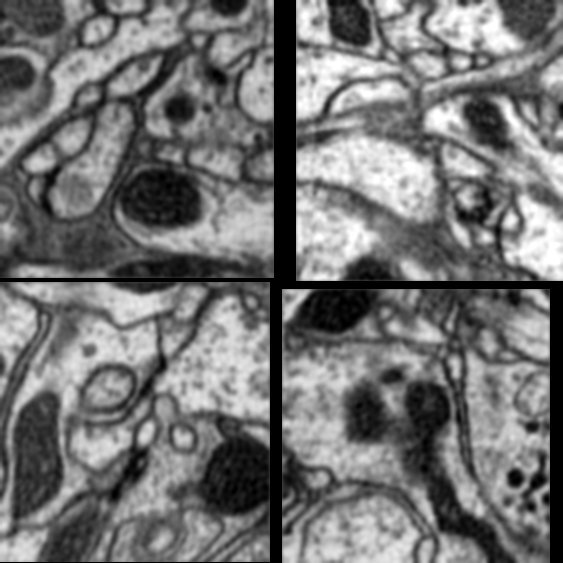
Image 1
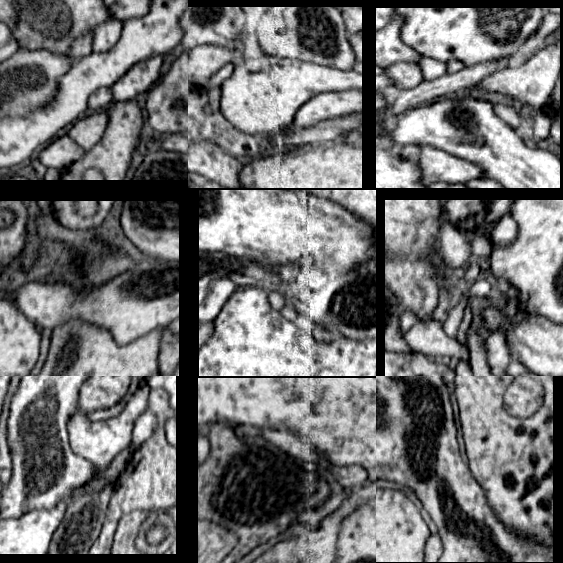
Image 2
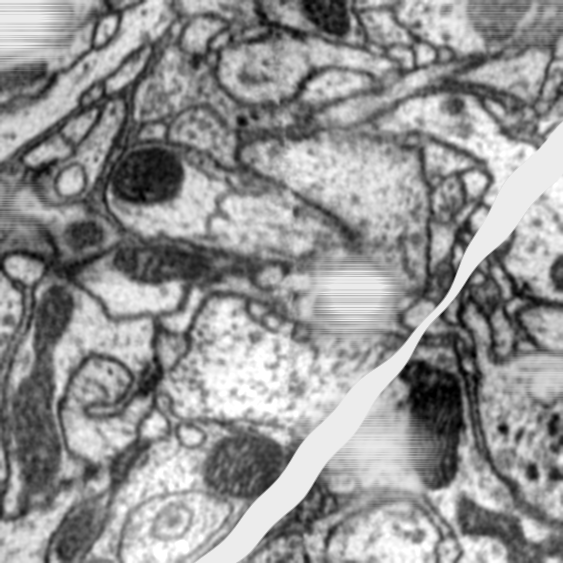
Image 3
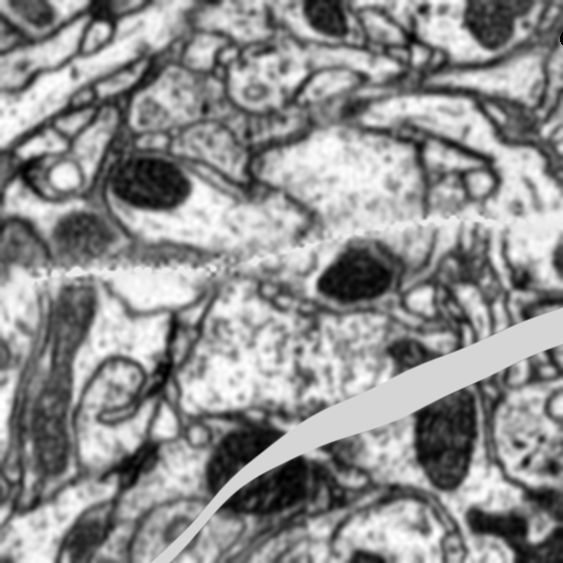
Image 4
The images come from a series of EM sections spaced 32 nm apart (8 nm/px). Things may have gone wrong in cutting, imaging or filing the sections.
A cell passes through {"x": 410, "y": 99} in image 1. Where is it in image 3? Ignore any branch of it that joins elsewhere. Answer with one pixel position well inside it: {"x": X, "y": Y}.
{"x": 330, "y": 85}

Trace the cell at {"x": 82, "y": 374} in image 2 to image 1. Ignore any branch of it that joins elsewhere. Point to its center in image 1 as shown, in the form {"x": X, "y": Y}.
{"x": 41, "y": 483}

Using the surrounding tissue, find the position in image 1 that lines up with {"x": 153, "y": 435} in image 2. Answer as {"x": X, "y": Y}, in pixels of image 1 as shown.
{"x": 158, "y": 441}

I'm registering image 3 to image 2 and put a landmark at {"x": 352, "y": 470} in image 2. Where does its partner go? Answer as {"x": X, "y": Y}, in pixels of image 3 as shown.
{"x": 341, "y": 478}

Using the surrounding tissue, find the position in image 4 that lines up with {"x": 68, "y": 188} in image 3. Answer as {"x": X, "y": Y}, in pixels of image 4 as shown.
{"x": 62, "y": 182}

